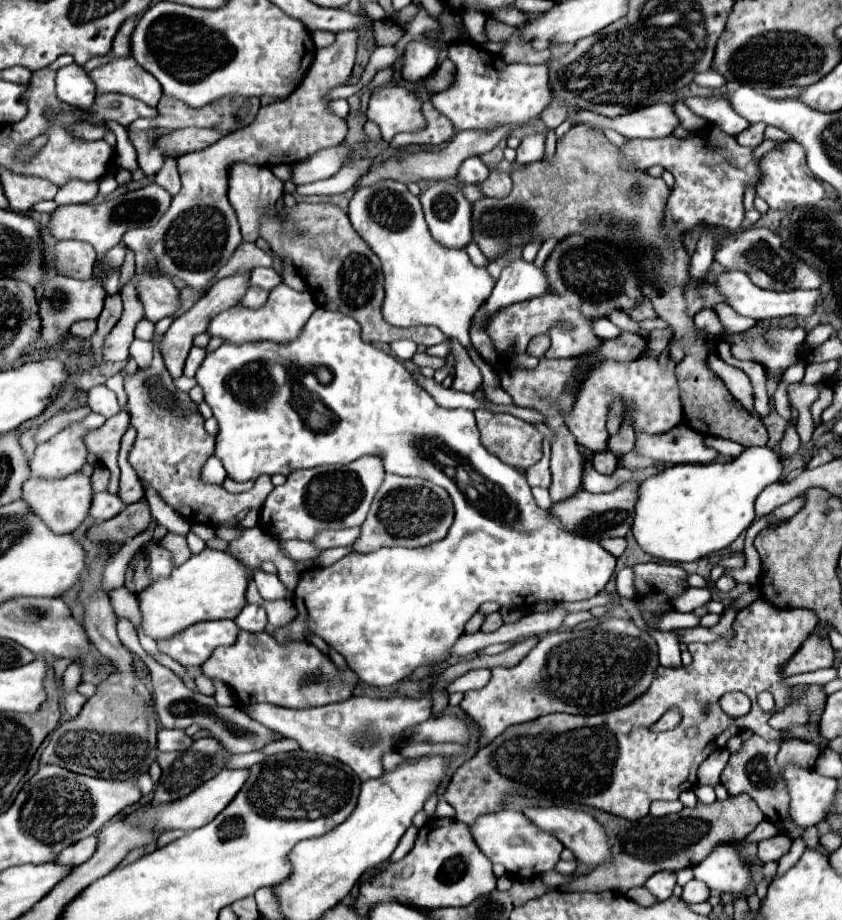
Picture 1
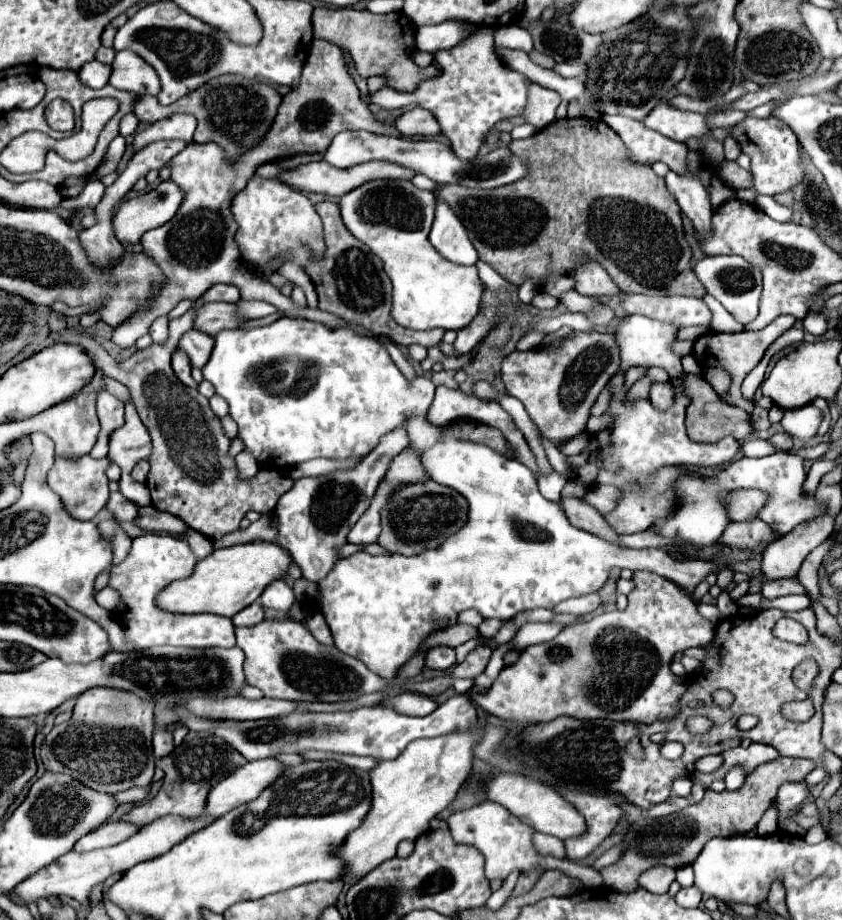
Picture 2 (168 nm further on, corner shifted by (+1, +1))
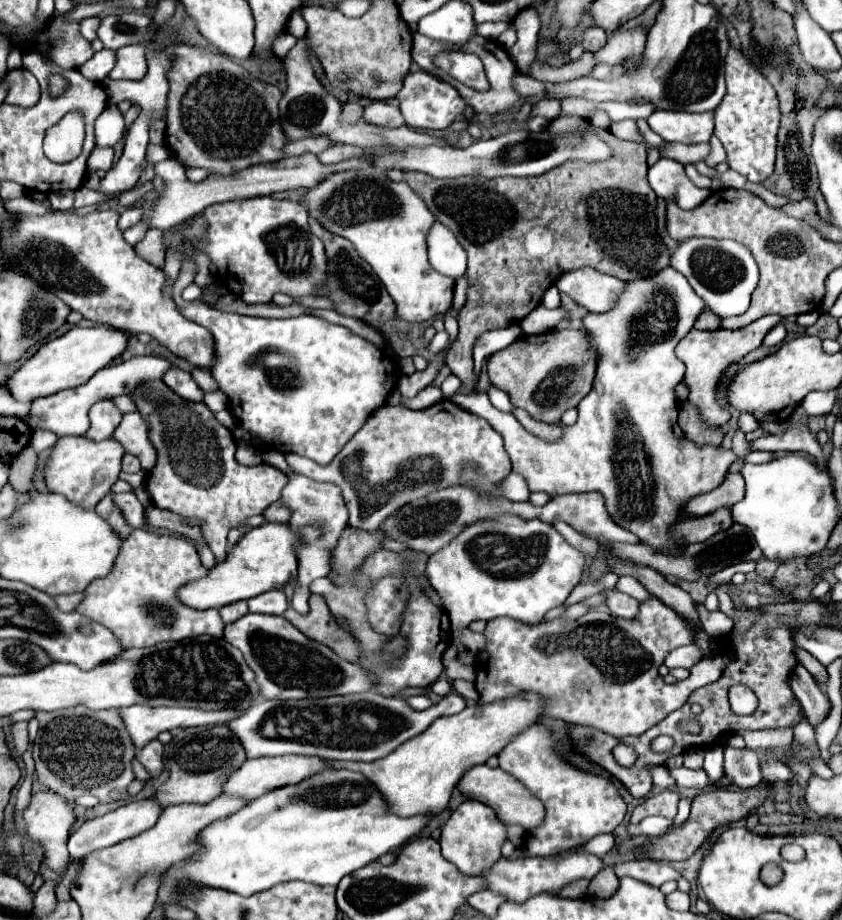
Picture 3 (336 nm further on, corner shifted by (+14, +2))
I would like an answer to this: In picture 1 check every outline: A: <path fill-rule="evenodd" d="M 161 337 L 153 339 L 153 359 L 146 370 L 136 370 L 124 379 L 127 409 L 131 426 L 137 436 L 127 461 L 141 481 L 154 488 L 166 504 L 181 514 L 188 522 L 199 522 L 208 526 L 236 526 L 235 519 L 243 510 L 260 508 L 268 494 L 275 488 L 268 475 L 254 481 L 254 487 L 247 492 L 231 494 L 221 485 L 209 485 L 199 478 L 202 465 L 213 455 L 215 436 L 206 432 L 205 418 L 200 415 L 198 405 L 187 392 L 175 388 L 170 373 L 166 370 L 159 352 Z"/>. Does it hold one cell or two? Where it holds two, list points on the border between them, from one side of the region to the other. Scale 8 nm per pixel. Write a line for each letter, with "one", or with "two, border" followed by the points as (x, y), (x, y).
A: one

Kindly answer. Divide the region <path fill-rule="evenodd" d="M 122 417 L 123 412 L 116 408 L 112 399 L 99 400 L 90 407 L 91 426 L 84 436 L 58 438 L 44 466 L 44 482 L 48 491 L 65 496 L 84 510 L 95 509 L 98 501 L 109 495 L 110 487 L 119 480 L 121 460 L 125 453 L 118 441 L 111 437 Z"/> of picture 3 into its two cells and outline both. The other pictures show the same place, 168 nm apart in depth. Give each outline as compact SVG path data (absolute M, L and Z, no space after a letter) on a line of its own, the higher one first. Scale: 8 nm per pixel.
M112 399L99 400L90 407L91 426L84 437L87 437L87 440L92 440L92 442L102 442L102 440L111 438L116 427L120 425L122 417L123 412L116 408Z
M84 436L58 438L44 466L44 482L48 491L65 496L75 506L84 510L95 509L98 501L109 495L110 487L119 480L124 454L121 445L113 438L102 442L92 442Z

